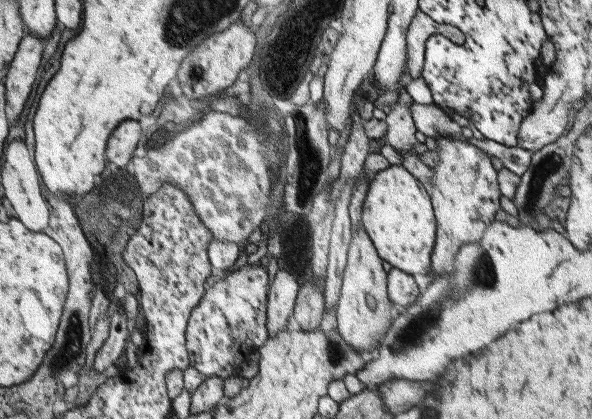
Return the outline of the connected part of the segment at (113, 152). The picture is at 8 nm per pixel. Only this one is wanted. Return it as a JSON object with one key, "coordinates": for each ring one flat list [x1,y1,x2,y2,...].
{"coordinates":[[125,120,121,122,121,127,117,126,117,131,113,130,111,141,110,158,115,165,127,167,132,160,131,155,139,145,141,139,141,126,138,121]]}

